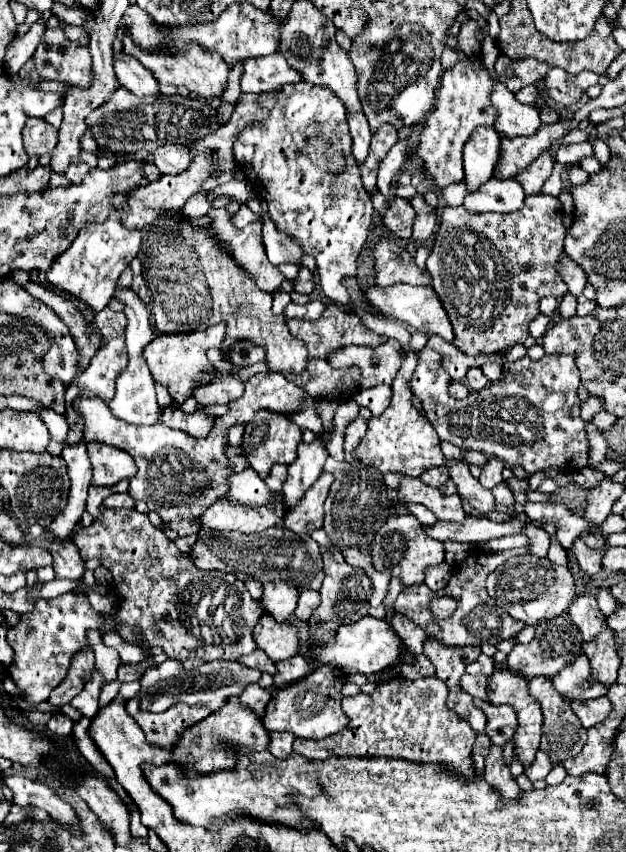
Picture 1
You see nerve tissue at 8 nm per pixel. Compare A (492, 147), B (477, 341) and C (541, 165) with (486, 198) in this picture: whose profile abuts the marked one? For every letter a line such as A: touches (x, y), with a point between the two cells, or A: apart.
A: touches (481, 185)
B: touches (493, 211)
C: touches (520, 185)

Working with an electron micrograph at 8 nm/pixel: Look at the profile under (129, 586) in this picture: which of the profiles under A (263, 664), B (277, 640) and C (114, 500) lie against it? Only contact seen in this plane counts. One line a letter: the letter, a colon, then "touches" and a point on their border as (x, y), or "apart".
A: touches (248, 654)
B: touches (254, 628)
C: touches (119, 507)

